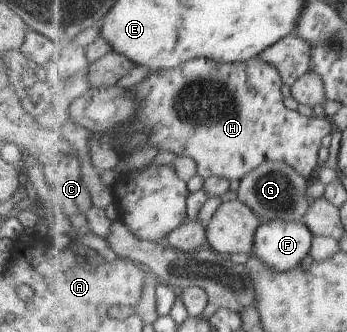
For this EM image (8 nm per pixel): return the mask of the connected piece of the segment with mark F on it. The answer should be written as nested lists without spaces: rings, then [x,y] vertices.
[[[263,220],[251,255],[276,271],[290,272],[308,257],[313,237],[312,230],[303,221]]]

